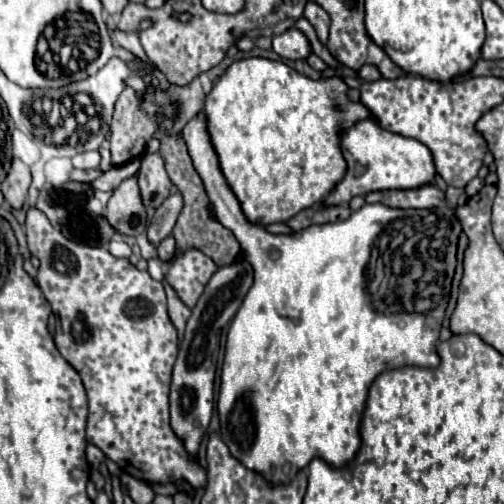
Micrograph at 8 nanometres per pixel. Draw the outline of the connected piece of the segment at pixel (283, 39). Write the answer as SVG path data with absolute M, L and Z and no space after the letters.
M290 28L290 30L274 36L272 48L278 56L282 56L286 60L302 60L310 54L310 42L298 28Z

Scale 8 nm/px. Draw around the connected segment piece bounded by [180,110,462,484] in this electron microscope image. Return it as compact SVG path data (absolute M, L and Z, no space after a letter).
M202 110L196 114L196 118L192 118L192 120L180 130L180 136L182 136L182 140L186 142L186 148L188 148L188 154L190 154L190 158L192 158L192 164L194 164L196 172L200 174L200 178L202 178L202 182L204 182L204 186L206 186L206 194L208 194L212 206L214 206L214 212L216 212L218 222L220 222L224 228L232 230L232 234L236 236L236 240L238 240L240 246L242 246L242 256L244 256L244 260L248 260L250 266L254 268L254 284L252 284L252 288L248 290L248 294L246 294L242 306L238 308L238 312L236 312L236 316L234 316L234 320L232 320L232 324L230 324L230 328L228 328L228 336L226 336L226 352L224 352L224 366L222 366L220 394L218 394L218 414L220 414L220 426L222 426L222 428L220 428L222 440L228 444L232 456L236 456L246 468L252 468L252 470L256 470L256 472L264 472L264 476L268 476L268 480L272 480L272 482L276 482L276 484L284 484L284 482L292 480L292 476L296 476L296 472L298 472L300 468L306 468L312 458L324 458L324 460L326 460L328 464L332 464L332 466L344 466L346 462L350 462L350 460L356 456L356 452L358 452L358 448L360 448L360 418L362 418L364 402L366 402L368 388L370 388L372 380L374 380L380 372L386 372L386 370L390 370L390 368L402 368L402 366L436 368L436 366L440 364L440 356L438 356L436 346L438 346L438 338L440 338L442 320L444 320L444 314L446 314L446 308L448 308L452 278L454 278L454 272L456 272L456 250L458 250L458 238L460 238L460 232L462 232L462 224L458 222L456 212L450 210L448 206L438 206L436 210L434 210L434 208L428 208L428 210L400 210L400 208L388 208L388 206L384 206L384 204L366 204L366 206L362 206L360 210L352 212L350 218L340 220L340 222L320 224L320 226L308 226L308 228L304 228L304 230L300 230L300 232L292 232L292 234L270 234L270 232L266 232L264 228L260 228L258 224L252 224L252 222L246 220L246 216L244 216L244 212L242 212L242 208L240 208L238 198L236 198L234 192L230 190L230 186L228 186L228 182L226 182L226 178L224 178L224 174L222 174L222 170L220 170L218 156L216 156L214 146L212 146L212 142L210 142L210 134L208 134L208 126L206 126L206 114L204 114Z

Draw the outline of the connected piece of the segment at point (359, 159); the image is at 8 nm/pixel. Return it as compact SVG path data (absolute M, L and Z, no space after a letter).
M372 120L358 122L342 134L342 154L348 162L348 172L344 180L332 190L332 194L322 200L326 206L348 204L354 196L366 196L376 190L420 188L426 184L434 184L436 178L432 152L422 142L388 132Z

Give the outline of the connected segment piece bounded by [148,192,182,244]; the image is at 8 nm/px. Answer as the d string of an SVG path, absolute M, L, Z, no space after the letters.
M172 192L162 202L162 206L156 208L156 214L154 214L154 218L152 218L150 226L148 226L148 238L154 244L158 244L162 238L166 238L172 232L180 210L182 210L182 194L180 192Z

